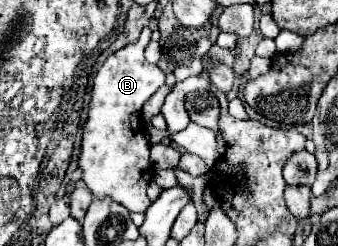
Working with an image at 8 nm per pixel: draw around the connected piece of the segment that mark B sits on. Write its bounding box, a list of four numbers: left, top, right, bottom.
[79,28,165,212]

